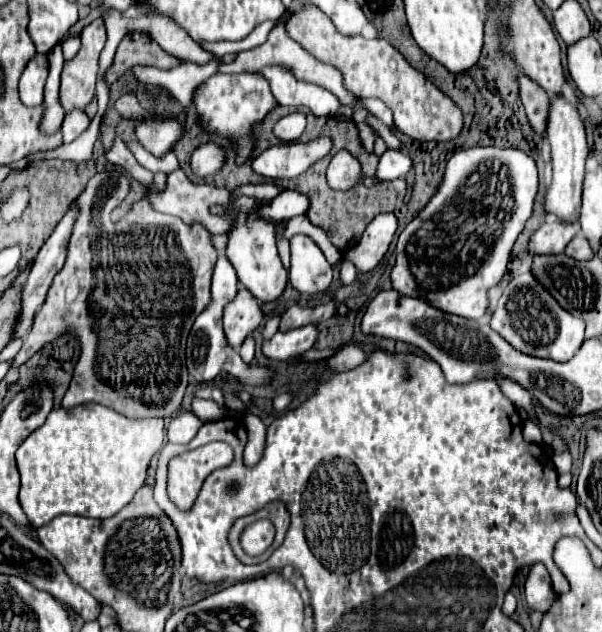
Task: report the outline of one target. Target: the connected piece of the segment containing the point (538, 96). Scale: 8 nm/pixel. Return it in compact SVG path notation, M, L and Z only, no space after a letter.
M523 73L517 75L517 83L519 83L519 97L521 97L523 107L527 111L527 119L531 123L531 127L535 129L535 133L543 135L545 113L549 111L549 95L541 85L531 81Z

